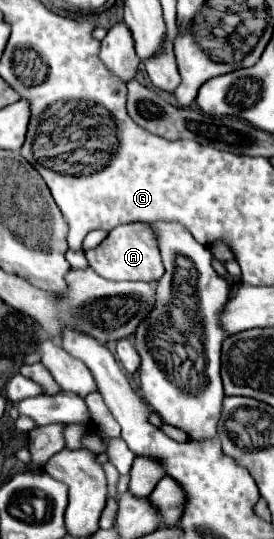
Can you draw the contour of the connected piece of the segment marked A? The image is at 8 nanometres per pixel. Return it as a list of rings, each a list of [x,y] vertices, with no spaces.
[[[144,222],[120,224],[118,228],[110,230],[108,236],[92,250],[84,252],[88,258],[90,268],[94,268],[102,278],[108,280],[142,280],[142,282],[156,282],[164,274],[162,256],[158,250],[158,238]]]

